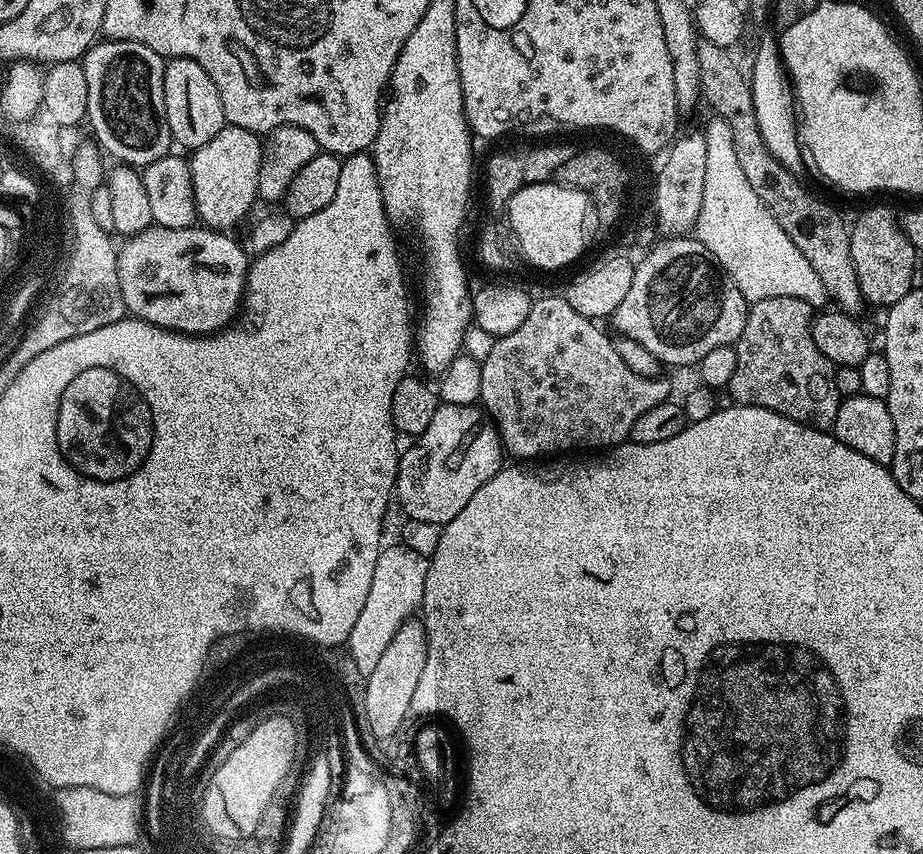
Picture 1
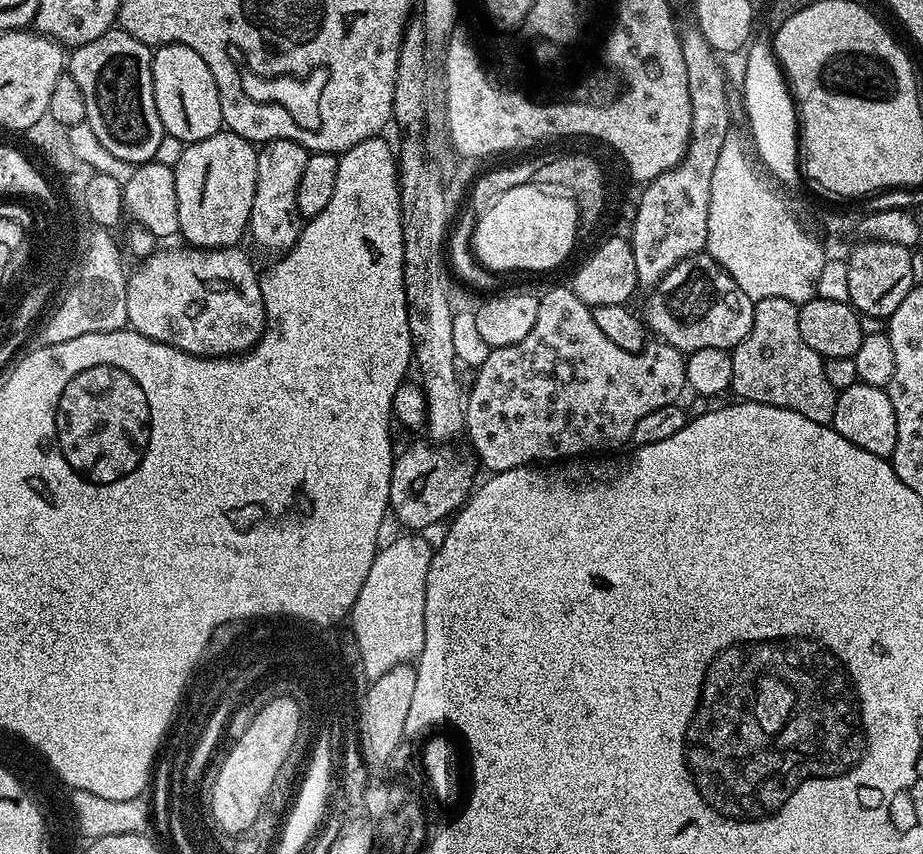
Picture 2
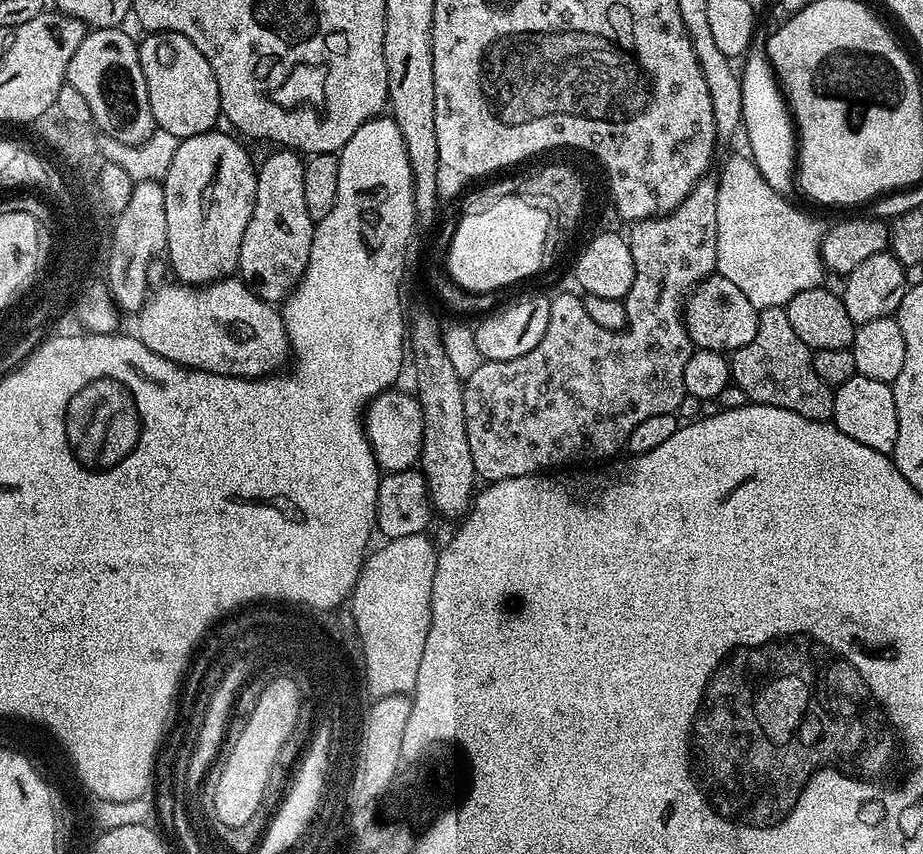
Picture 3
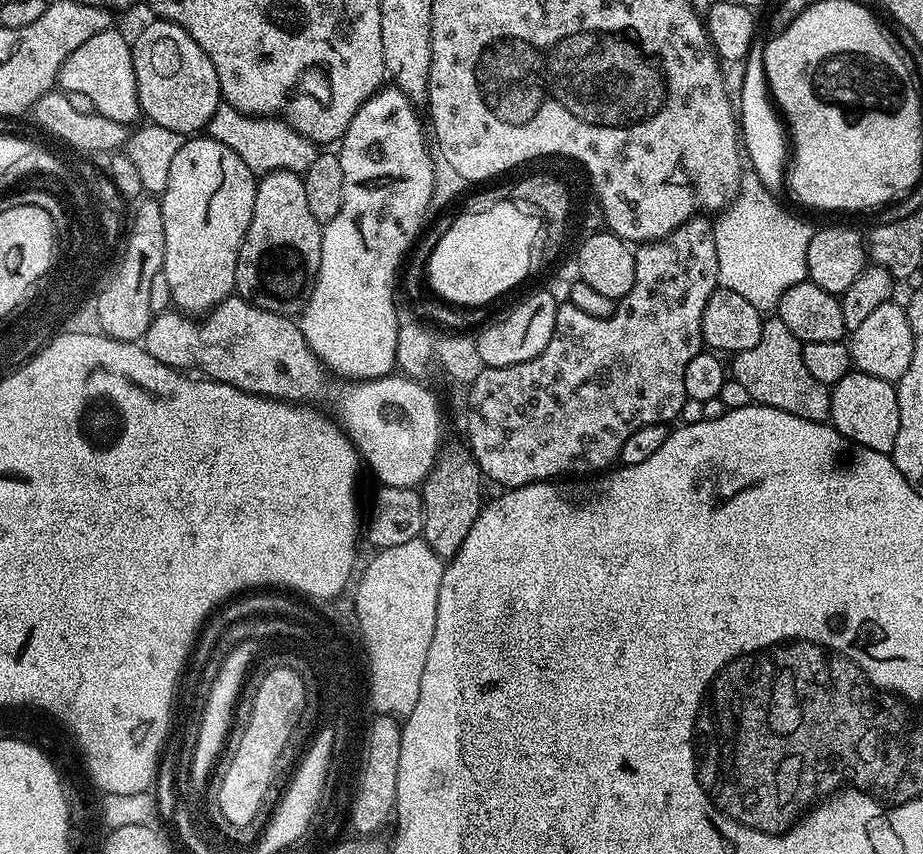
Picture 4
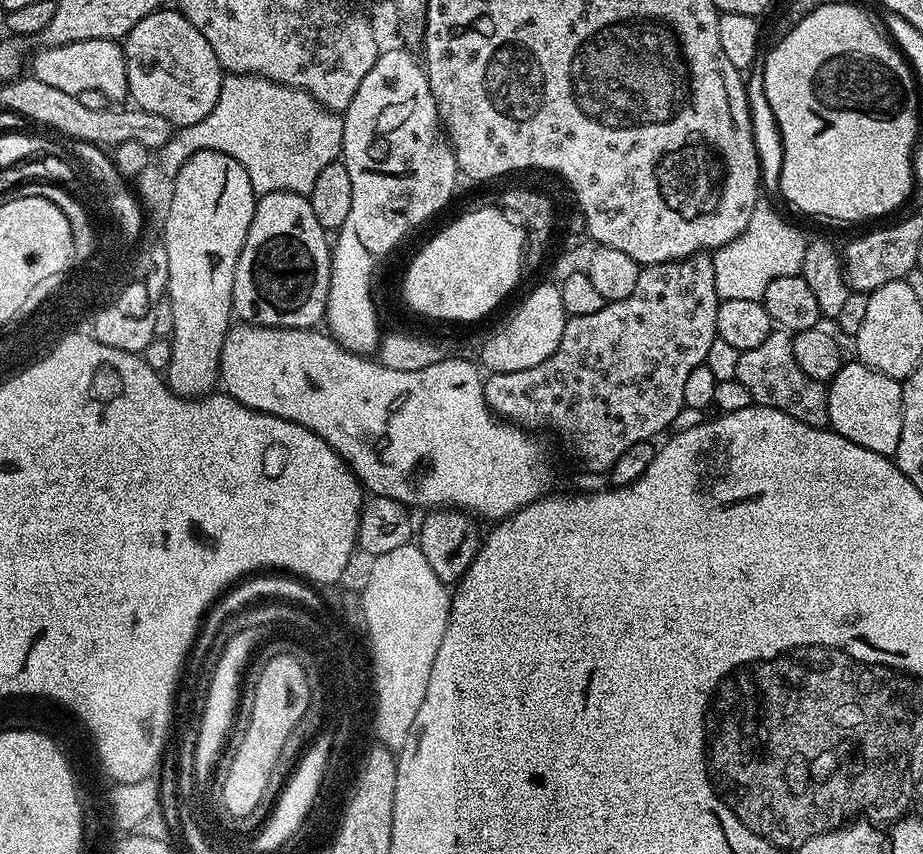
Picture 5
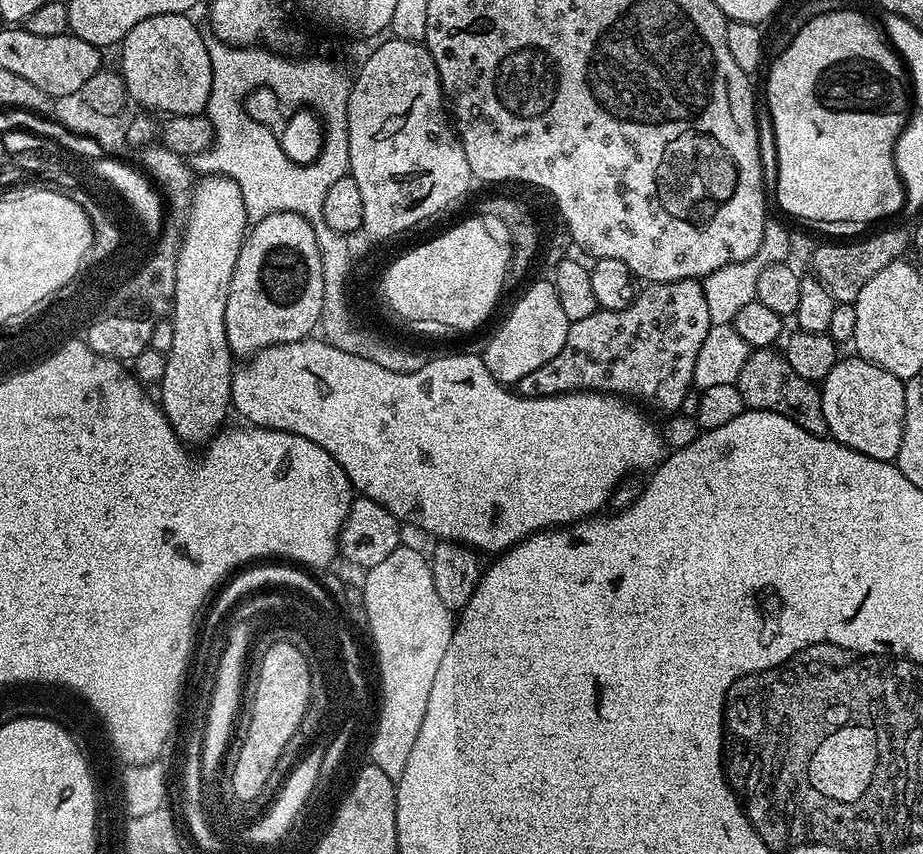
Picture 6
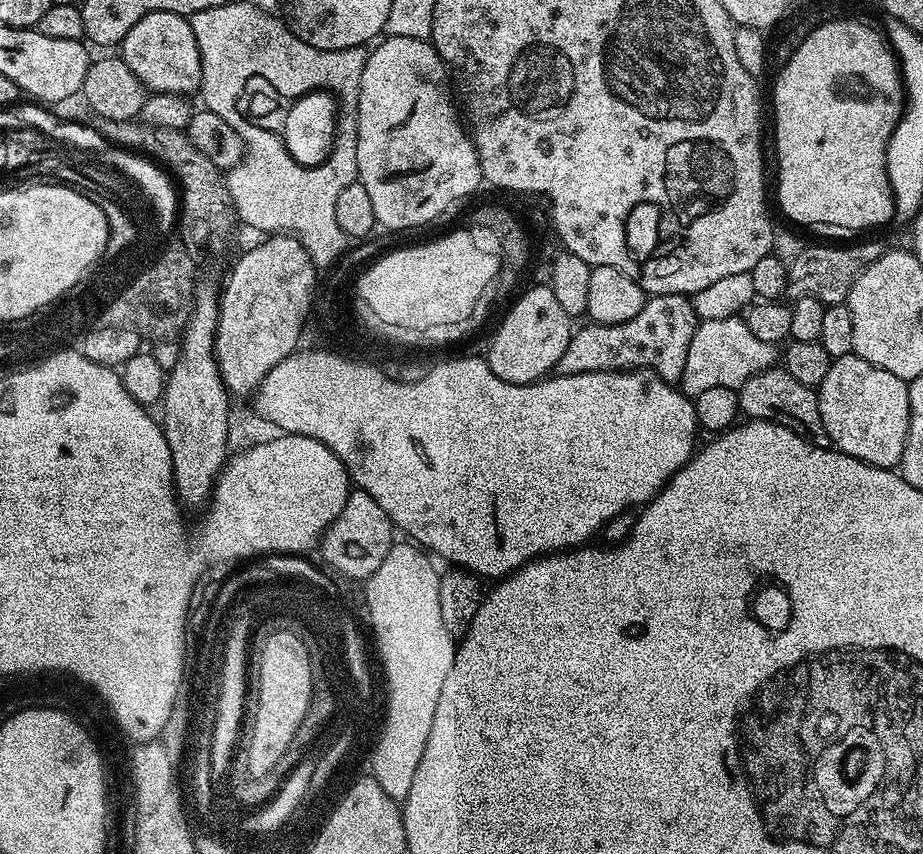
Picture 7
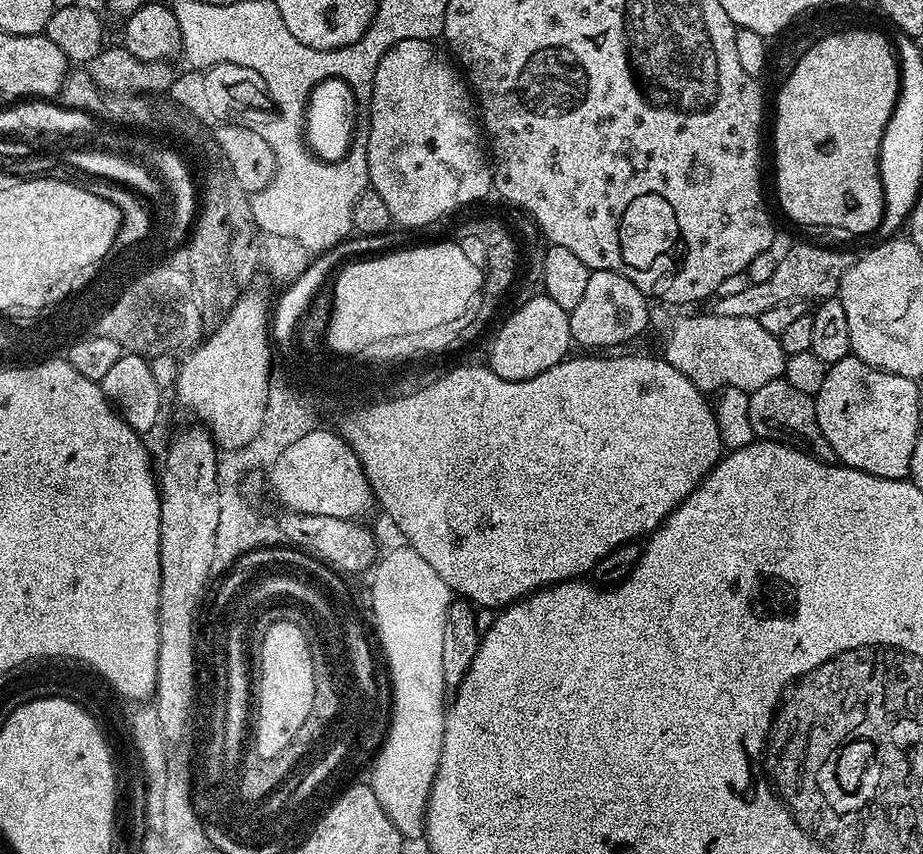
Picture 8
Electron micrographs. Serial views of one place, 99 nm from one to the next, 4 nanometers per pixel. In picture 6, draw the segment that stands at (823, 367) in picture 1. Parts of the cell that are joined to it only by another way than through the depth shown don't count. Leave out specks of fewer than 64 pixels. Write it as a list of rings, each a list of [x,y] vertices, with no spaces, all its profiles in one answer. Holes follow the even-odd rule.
[[[772,348],[749,351],[748,360],[742,366],[735,385],[740,389],[745,409],[770,410],[774,414],[790,418],[790,422],[794,422],[810,434],[828,436],[826,414],[822,414],[819,387],[813,381],[798,378],[798,374],[790,370],[790,362],[786,362],[786,358],[779,351]]]

